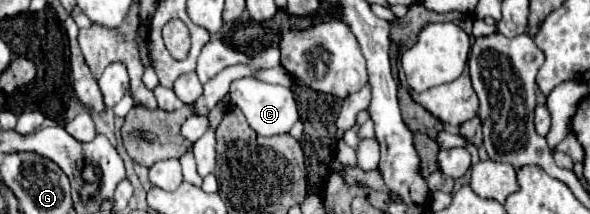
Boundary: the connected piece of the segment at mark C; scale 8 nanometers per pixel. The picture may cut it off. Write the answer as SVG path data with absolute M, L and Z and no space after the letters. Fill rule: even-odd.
M244 77L244 79L238 79L232 83L230 85L230 103L236 105L244 113L248 125L258 135L288 133L292 129L292 125L298 121L298 109L296 109L296 101L294 101L292 91L282 85L264 83L256 77Z

